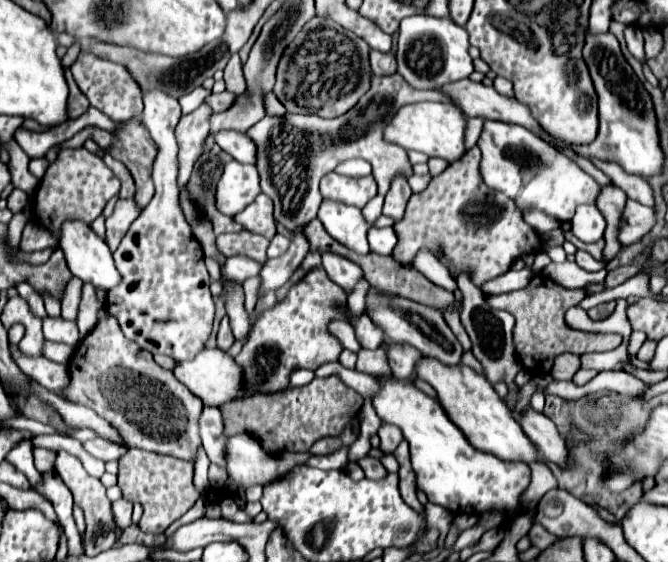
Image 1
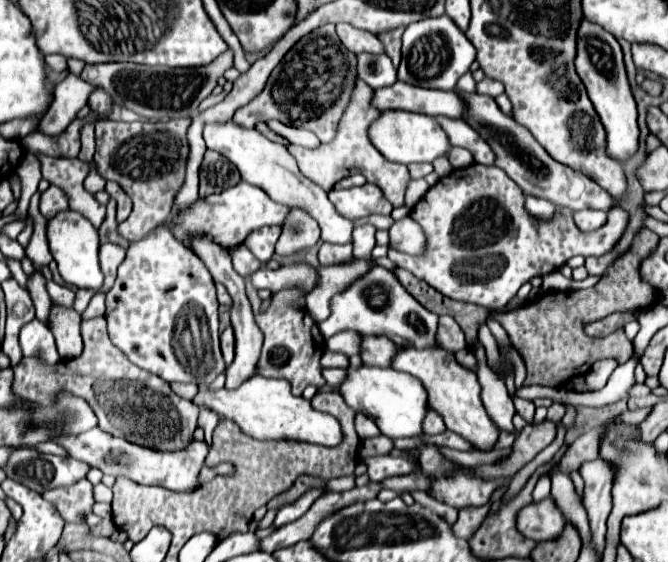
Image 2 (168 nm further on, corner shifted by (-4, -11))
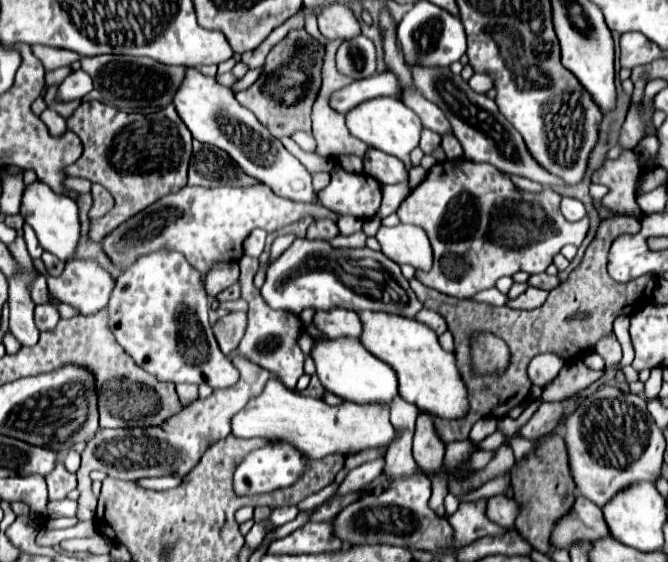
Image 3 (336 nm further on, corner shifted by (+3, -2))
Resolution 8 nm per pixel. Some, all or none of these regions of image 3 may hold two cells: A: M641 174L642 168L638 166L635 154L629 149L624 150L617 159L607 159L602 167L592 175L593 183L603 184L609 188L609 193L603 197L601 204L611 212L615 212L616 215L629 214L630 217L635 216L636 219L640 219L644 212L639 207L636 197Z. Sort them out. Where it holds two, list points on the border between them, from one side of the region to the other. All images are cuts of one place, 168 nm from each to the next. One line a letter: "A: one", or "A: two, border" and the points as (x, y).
A: one

